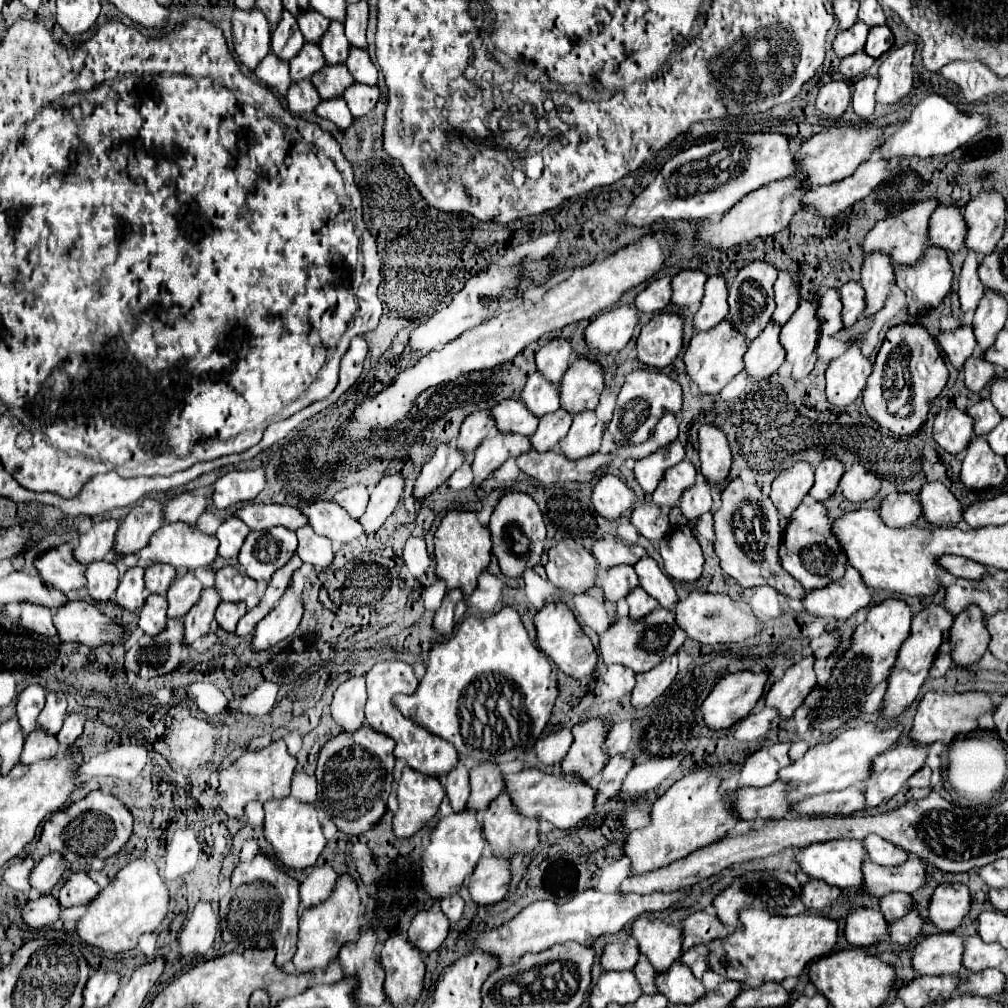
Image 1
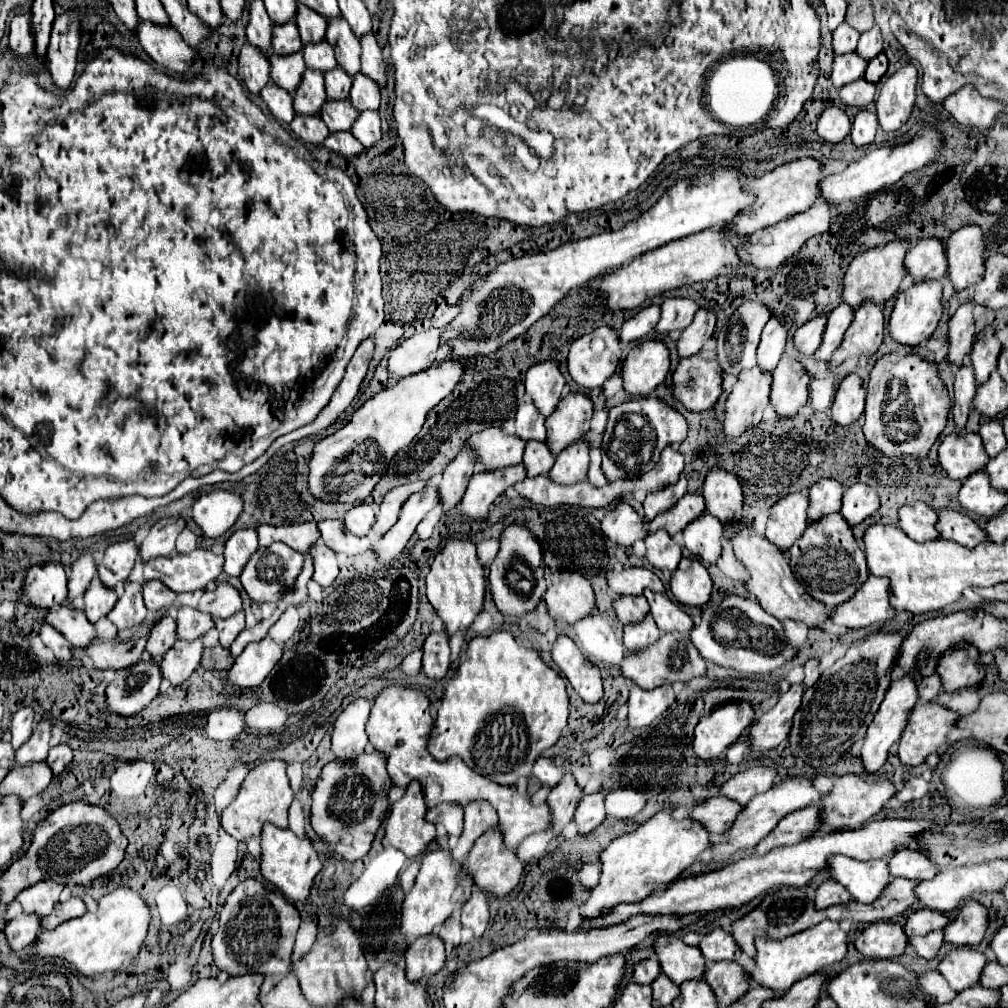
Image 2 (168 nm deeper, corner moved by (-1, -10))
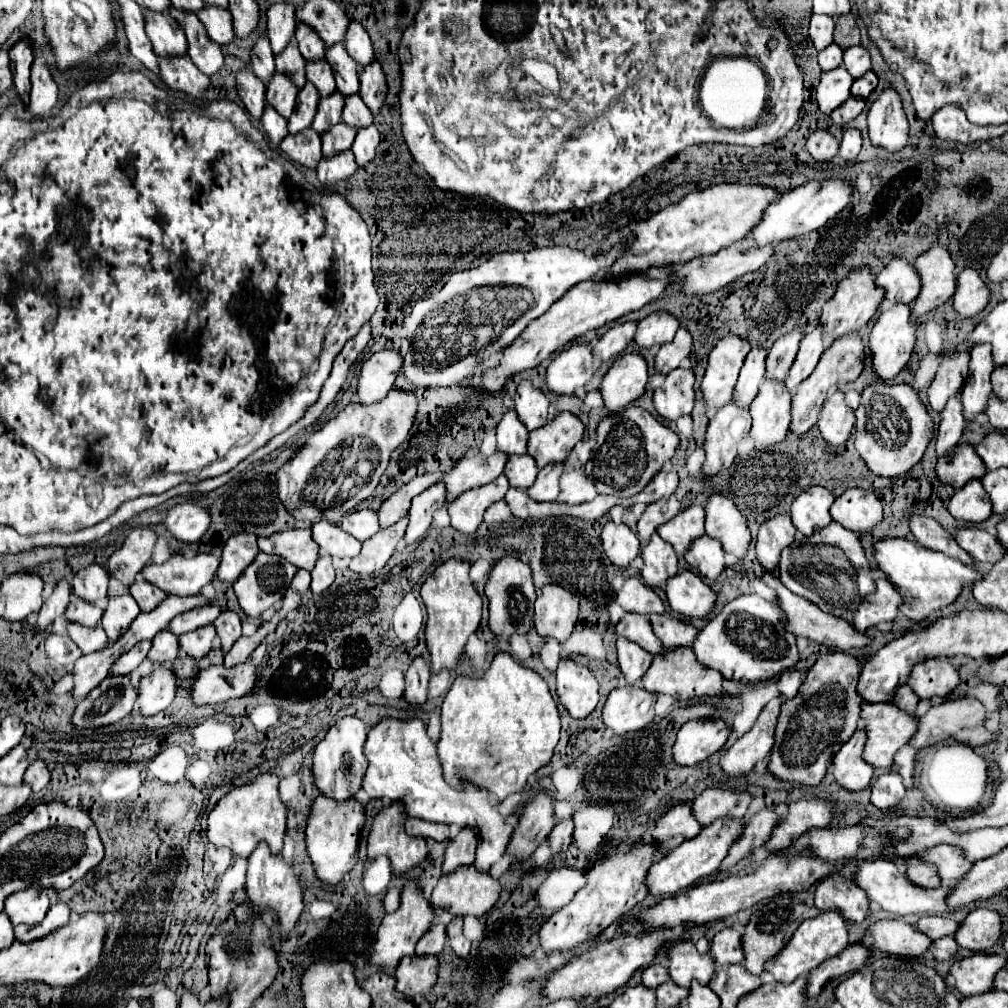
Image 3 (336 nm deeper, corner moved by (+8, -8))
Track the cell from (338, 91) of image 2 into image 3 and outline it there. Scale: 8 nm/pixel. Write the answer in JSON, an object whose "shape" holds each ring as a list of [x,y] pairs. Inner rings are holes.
{"shape":[[[333,92],[329,98],[319,100],[319,110],[313,120],[313,130],[317,134],[325,134],[329,126],[335,126],[335,122],[341,122],[341,110],[345,106],[345,98],[339,92]]]}

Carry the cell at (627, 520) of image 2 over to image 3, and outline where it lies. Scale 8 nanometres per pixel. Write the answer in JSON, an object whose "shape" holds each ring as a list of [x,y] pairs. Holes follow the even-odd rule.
{"shape":[[[607,522],[601,534],[603,552],[611,564],[627,570],[639,552],[639,538],[625,524]]]}

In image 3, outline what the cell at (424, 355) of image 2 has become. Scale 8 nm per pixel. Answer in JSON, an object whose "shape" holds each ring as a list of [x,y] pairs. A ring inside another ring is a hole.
{"shape":[[[397,350],[375,352],[363,366],[357,382],[357,402],[369,406],[379,402],[391,390],[397,372],[401,370],[401,354]]]}

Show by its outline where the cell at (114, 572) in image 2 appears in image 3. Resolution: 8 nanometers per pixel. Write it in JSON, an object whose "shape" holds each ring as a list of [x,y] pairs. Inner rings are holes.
{"shape":[[[91,564],[73,576],[71,592],[77,598],[83,598],[85,602],[97,602],[99,598],[107,596],[107,582],[109,582],[107,570],[99,564]]]}

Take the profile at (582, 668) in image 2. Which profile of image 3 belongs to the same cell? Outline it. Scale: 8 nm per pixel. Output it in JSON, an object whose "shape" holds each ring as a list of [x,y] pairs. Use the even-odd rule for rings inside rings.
{"shape":[[[561,660],[555,676],[559,702],[573,718],[587,718],[599,700],[597,680],[591,670],[573,660]]]}

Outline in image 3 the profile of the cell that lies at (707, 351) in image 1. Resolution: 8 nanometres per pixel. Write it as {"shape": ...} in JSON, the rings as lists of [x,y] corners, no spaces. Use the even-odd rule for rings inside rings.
{"shape":[[[677,368],[669,372],[663,384],[653,394],[653,406],[657,414],[671,422],[681,416],[689,416],[695,404],[693,382],[695,382],[695,376],[691,370]]]}

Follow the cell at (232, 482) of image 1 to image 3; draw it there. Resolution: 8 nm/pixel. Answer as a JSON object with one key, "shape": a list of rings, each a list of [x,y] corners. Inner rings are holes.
{"shape":[[[183,502],[173,506],[167,518],[163,520],[165,528],[179,542],[197,542],[209,528],[209,522],[211,522],[209,510],[195,502]]]}

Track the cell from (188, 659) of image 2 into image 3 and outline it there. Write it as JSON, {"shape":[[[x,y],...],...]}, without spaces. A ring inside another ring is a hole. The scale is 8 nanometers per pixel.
{"shape":[[[161,664],[149,676],[143,676],[137,690],[137,710],[141,716],[155,716],[175,698],[175,676],[169,664]]]}

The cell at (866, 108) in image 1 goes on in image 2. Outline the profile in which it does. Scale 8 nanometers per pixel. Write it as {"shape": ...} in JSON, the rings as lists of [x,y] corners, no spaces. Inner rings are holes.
{"shape":[[[862,108],[858,110],[854,122],[852,122],[852,142],[856,146],[868,146],[872,144],[874,136],[876,136],[876,130],[878,130],[878,120],[876,120],[876,112],[870,110],[870,108]]]}

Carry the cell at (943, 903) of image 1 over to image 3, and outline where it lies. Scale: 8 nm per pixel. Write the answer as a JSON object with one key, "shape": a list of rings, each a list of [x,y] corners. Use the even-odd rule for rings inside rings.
{"shape":[[[975,908],[961,922],[955,940],[961,948],[971,952],[983,952],[991,948],[1001,936],[1001,916],[995,910]]]}

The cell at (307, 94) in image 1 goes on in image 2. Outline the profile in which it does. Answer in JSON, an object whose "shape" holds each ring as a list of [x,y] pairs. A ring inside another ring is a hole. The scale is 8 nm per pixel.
{"shape":[[[294,116],[290,122],[290,128],[298,138],[302,138],[306,144],[322,144],[328,136],[326,124],[322,124],[320,116]]]}

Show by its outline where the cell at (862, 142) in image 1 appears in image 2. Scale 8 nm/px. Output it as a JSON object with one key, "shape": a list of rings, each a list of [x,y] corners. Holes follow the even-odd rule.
{"shape":[[[800,158],[800,160],[792,160],[786,162],[778,168],[774,168],[772,172],[766,172],[760,178],[754,178],[746,184],[748,192],[754,192],[758,198],[754,202],[754,206],[746,208],[740,212],[740,216],[736,216],[728,228],[732,228],[732,232],[736,232],[738,236],[750,236],[750,232],[756,232],[760,228],[768,228],[780,220],[786,220],[798,212],[804,212],[808,208],[812,208],[818,200],[818,184],[822,182],[824,176],[824,164],[816,158]]]}

